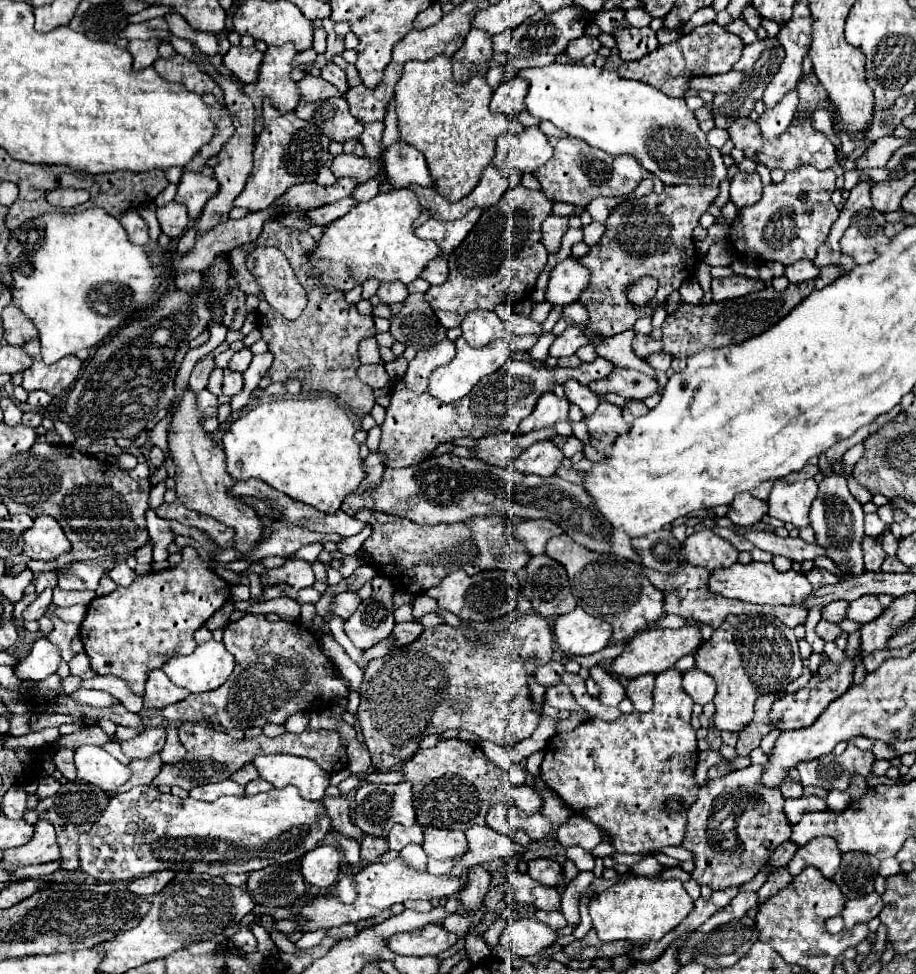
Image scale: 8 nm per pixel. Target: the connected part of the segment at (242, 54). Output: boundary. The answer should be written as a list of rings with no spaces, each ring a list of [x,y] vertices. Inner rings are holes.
[[[231,47],[223,55],[223,65],[231,69],[243,83],[255,83],[259,75],[259,65],[261,65],[263,53],[257,51],[255,47]]]

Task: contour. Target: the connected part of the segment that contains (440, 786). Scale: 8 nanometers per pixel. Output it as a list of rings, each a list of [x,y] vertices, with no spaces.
[[[443,739],[431,749],[419,749],[417,755],[403,765],[403,781],[413,785],[415,803],[415,823],[421,827],[433,825],[439,829],[459,829],[467,831],[473,825],[483,825],[487,811],[497,803],[511,803],[509,791],[503,785],[503,769],[493,765],[479,745],[461,739]]]

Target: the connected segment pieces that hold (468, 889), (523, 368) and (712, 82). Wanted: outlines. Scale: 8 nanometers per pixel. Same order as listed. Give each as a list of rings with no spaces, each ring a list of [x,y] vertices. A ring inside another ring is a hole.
[[[475,865],[467,871],[467,883],[459,891],[459,901],[461,901],[465,911],[475,913],[483,905],[489,883],[491,883],[491,873],[485,867]]]
[[[443,339],[437,347],[431,347],[427,351],[417,351],[417,357],[409,361],[409,369],[403,375],[401,381],[395,383],[391,405],[387,409],[387,419],[381,425],[381,455],[385,455],[383,463],[385,467],[409,467],[425,459],[435,451],[435,447],[447,443],[449,439],[457,437],[473,437],[481,439],[485,435],[503,433],[503,431],[517,431],[517,425],[521,419],[529,417],[535,409],[537,399],[555,389],[557,385],[563,385],[569,379],[577,379],[583,385],[589,385],[595,379],[603,379],[613,371],[613,363],[597,357],[591,363],[581,363],[575,369],[565,367],[553,367],[553,369],[539,369],[531,363],[513,361],[509,359],[503,367],[499,367],[489,377],[483,377],[473,391],[463,397],[461,401],[455,401],[451,405],[445,405],[429,395],[427,383],[429,375],[437,365],[445,365],[455,357],[455,345],[449,339]]]
[[[729,71],[723,75],[709,75],[703,79],[691,79],[691,89],[695,91],[711,91],[711,93],[733,93],[741,87],[745,75],[739,71]]]

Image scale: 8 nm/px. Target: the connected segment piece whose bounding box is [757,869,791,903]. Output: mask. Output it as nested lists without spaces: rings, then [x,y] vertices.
[[[779,869],[775,871],[775,875],[769,875],[769,879],[763,883],[763,887],[757,891],[759,895],[759,903],[765,903],[771,895],[779,893],[781,889],[791,885],[791,875],[787,873],[787,869]]]

